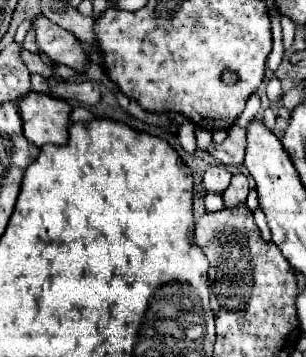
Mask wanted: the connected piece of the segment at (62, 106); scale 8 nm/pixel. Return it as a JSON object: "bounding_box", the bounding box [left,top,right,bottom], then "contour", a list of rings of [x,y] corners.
{"bounding_box":[19,92,73,146],"contour":[[[35,92],[27,94],[23,100],[19,100],[19,112],[27,140],[35,146],[67,144],[71,110],[73,108],[65,100]]]}

